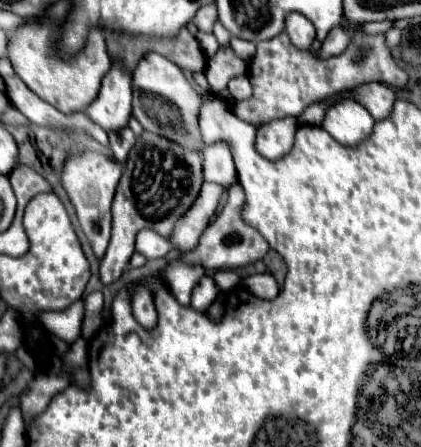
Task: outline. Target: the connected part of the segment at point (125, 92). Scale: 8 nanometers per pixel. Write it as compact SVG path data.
M111 61L109 73L103 77L103 87L97 99L89 105L87 115L105 131L119 131L131 115L131 73Z

